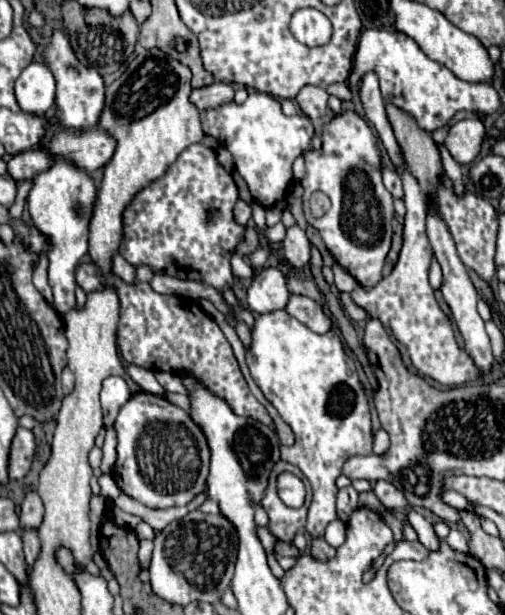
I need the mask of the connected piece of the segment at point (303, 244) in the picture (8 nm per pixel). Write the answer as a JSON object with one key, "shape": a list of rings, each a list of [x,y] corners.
{"shape":[[[298,226],[288,228],[282,254],[284,254],[284,260],[288,262],[288,266],[296,272],[300,272],[302,268],[306,268],[310,264],[310,242],[302,228],[298,228]]]}

